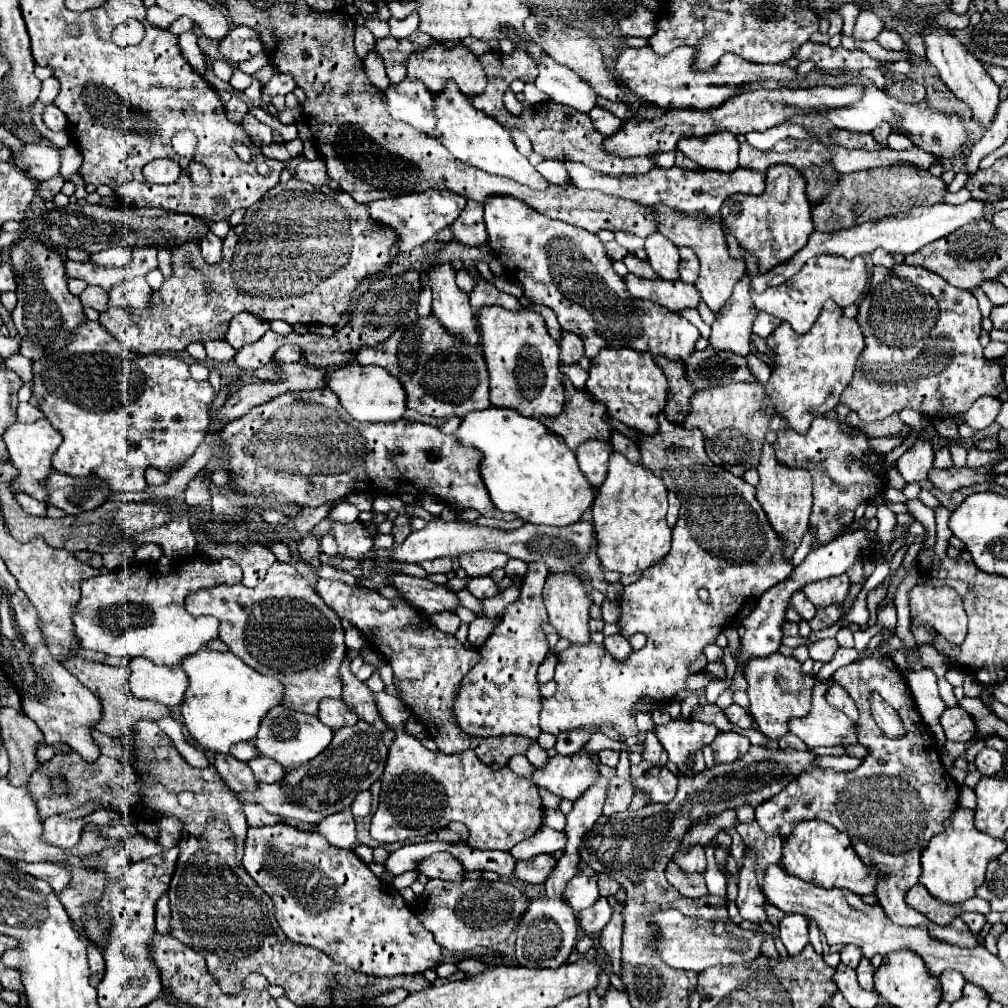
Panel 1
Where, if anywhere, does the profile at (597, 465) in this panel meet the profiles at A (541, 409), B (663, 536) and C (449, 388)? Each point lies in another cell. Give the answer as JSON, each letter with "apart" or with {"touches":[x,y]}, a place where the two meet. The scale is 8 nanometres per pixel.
{"A":"apart","B":{"touches":[606,471]},"C":"apart"}

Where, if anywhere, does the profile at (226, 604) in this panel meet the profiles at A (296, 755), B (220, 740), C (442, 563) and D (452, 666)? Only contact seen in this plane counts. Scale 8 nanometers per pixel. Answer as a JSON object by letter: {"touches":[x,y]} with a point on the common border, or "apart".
{"A":{"touches":[297,710]},"B":{"touches":[260,672]},"C":"apart","D":{"touches":[327,604]}}

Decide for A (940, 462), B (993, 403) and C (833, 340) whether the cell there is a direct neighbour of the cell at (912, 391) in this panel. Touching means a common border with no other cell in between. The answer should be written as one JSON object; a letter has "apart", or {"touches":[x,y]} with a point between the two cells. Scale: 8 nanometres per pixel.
{"A":"apart","B":{"touches":[977,398]},"C":{"touches":[862,334]}}

